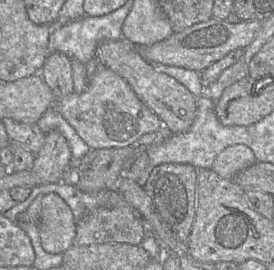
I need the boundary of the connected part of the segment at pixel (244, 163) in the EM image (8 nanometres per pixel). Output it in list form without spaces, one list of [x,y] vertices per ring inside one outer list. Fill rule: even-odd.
[[[243,144],[231,145],[223,149],[215,158],[212,170],[220,177],[234,177],[256,162],[253,151]]]

